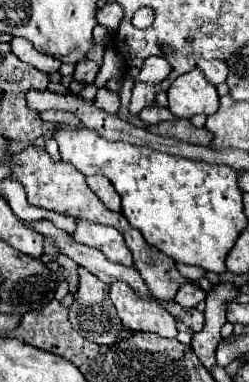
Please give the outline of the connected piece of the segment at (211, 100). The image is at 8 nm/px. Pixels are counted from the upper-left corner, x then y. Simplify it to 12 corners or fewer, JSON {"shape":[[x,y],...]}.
{"shape":[[201,70],[179,76],[167,90],[177,118],[213,114],[219,94]]}

